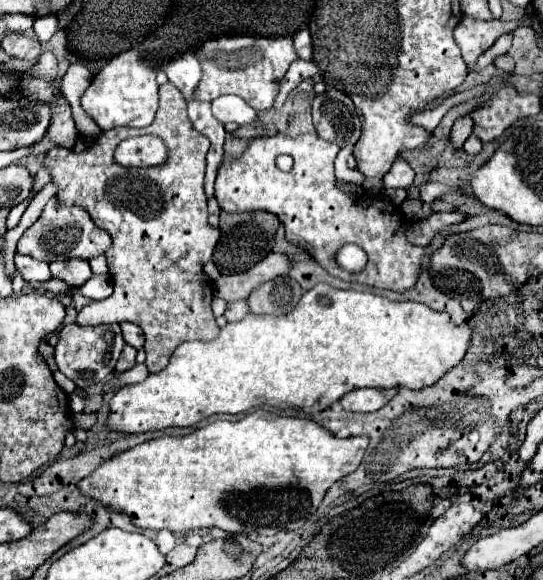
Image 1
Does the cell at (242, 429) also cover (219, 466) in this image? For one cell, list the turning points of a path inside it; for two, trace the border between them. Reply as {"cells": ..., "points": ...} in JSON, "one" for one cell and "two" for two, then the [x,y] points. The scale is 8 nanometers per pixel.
{"cells":"one","points":[[224,458]]}

